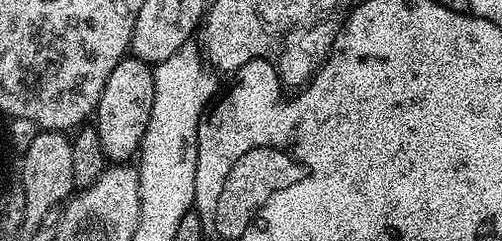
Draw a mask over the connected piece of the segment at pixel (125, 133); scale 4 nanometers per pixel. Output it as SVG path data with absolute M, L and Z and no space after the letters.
M125 56L114 68L114 72L110 72L106 88L102 88L102 96L94 111L94 125L98 132L98 140L102 140L102 152L109 163L124 164L137 157L152 115L152 72L153 67L149 63Z

